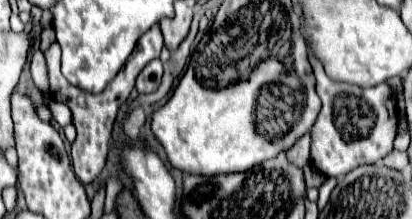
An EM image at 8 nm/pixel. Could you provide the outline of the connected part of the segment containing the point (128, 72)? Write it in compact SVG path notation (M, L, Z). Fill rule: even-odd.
M152 27L152 31L146 31L138 43L136 43L136 49L134 53L130 55L130 59L126 61L126 65L120 69L120 73L108 83L108 87L94 95L94 93L88 93L88 91L82 91L74 85L70 85L64 75L60 73L60 45L58 43L52 43L50 49L44 53L46 55L46 63L48 63L48 75L50 75L50 95L68 105L70 111L72 111L72 117L74 117L74 127L76 127L77 136L72 145L72 167L76 177L82 181L82 183L92 183L98 173L102 171L104 167L104 161L106 161L106 153L108 153L108 141L110 141L110 131L112 131L112 123L116 119L116 113L120 109L120 105L128 99L130 91L134 89L134 81L138 77L138 73L152 61L152 59L158 59L160 57L160 51L162 51L162 35L160 35L160 29L158 27Z

